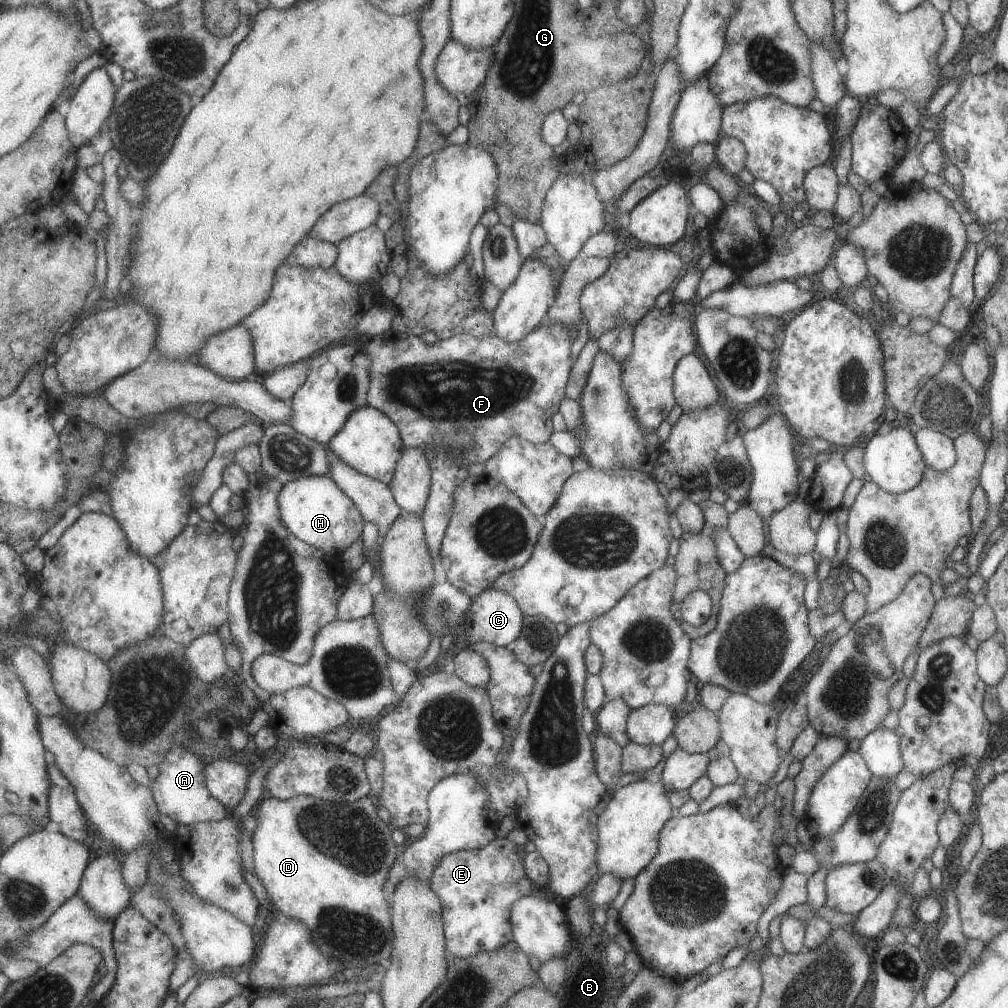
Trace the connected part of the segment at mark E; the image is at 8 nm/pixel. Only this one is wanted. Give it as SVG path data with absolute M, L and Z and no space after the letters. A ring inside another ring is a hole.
M499 837L483 848L450 852L440 858L430 883L442 900L446 947L460 959L477 957L479 953L493 952L509 945L514 940L512 910L515 904L523 897L535 895L538 888L528 875L523 848Z

